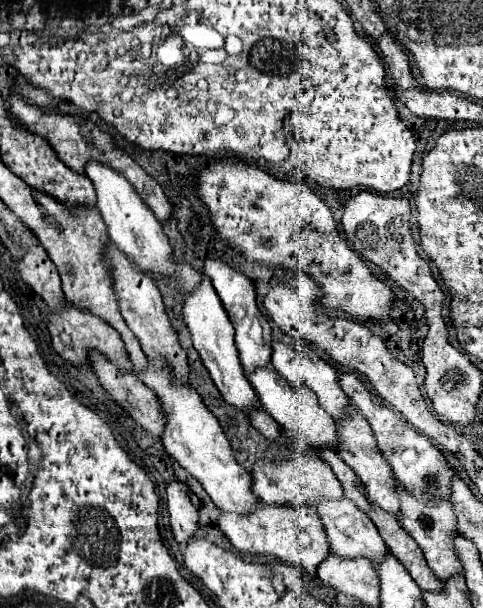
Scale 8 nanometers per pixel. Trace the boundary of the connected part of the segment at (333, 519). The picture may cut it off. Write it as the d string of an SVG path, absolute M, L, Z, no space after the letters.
M340 500L338 504L320 504L318 506L318 514L322 518L326 536L330 540L330 548L336 556L342 558L368 558L370 562L374 562L374 566L380 566L388 554L388 546L382 540L382 536L378 534L378 528L372 524L372 520L360 510L356 508L356 504L352 504L350 500Z

